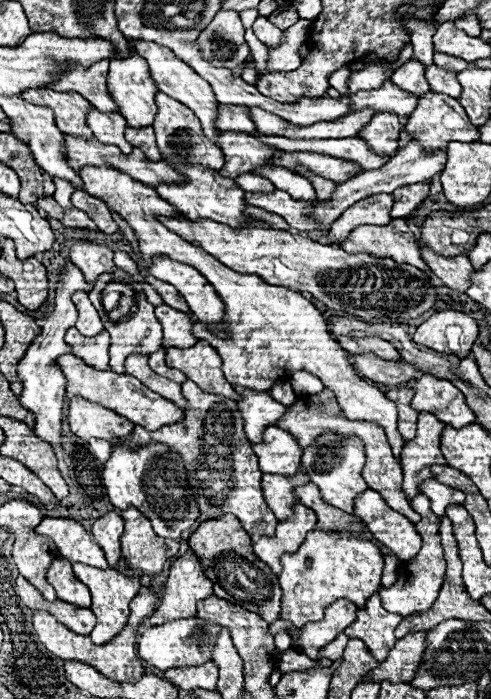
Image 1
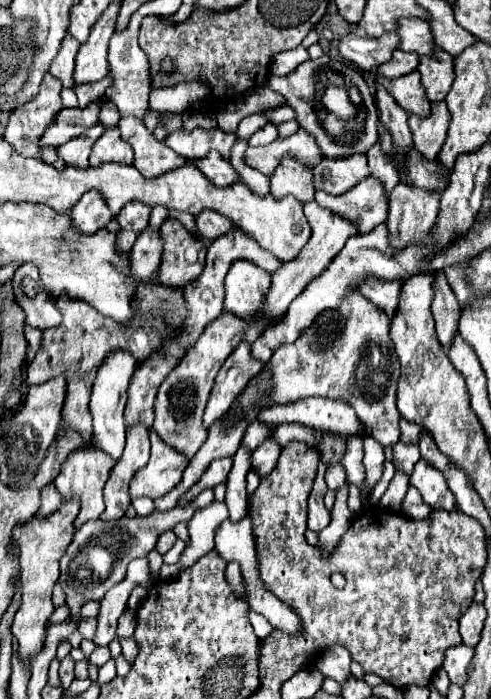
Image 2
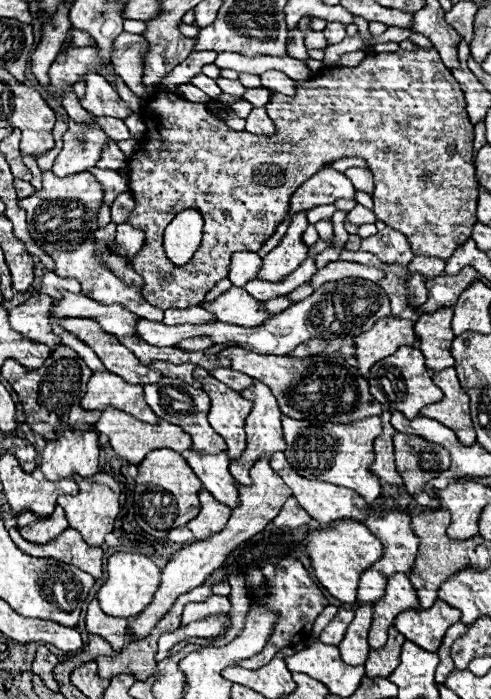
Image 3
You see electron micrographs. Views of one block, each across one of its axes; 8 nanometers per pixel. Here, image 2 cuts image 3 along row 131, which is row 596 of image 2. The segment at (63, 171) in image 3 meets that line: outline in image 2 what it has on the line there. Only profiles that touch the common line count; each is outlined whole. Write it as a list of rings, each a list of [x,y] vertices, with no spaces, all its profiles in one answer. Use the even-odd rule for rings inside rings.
[[[202,490],[194,502],[188,502],[186,506],[176,506],[168,512],[158,512],[146,516],[146,518],[118,518],[118,520],[90,520],[86,522],[70,542],[66,554],[60,562],[60,584],[66,592],[66,604],[70,606],[70,612],[74,618],[78,618],[80,604],[84,600],[102,600],[102,596],[120,580],[126,576],[126,566],[130,560],[146,556],[158,542],[158,536],[166,530],[172,530],[178,522],[188,522],[192,514],[204,506],[208,506],[214,500],[212,490]],[[102,552],[102,554],[94,554]],[[106,552],[106,554],[104,554]],[[98,558],[98,560],[96,560]],[[98,576],[98,578],[96,578]]]

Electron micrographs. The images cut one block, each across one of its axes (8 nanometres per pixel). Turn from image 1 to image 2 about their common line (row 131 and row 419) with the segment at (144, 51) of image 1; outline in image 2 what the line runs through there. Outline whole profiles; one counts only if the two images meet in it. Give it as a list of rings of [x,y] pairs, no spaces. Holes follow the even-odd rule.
[[[242,342],[230,358],[222,364],[216,382],[212,386],[206,410],[204,410],[204,422],[206,428],[212,426],[212,422],[220,420],[236,400],[236,396],[246,388],[246,384],[264,368],[262,362],[250,356],[250,344]]]

